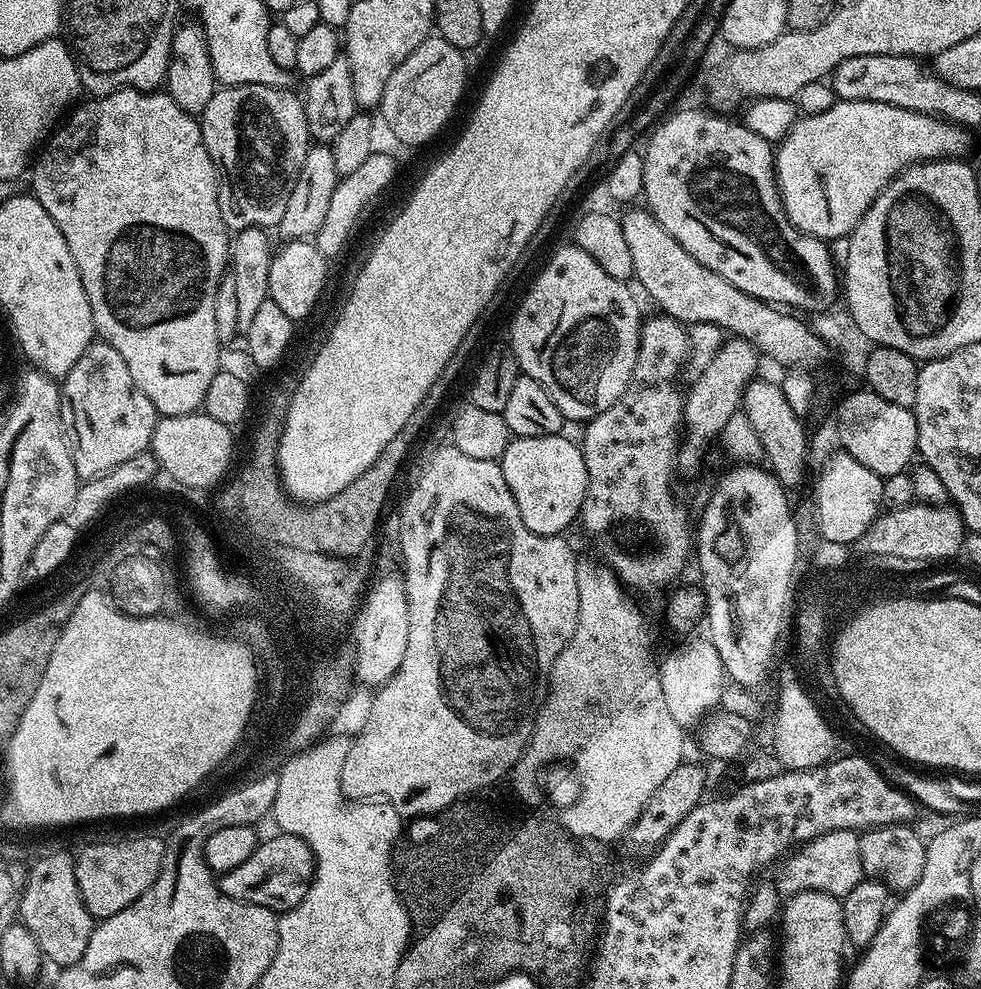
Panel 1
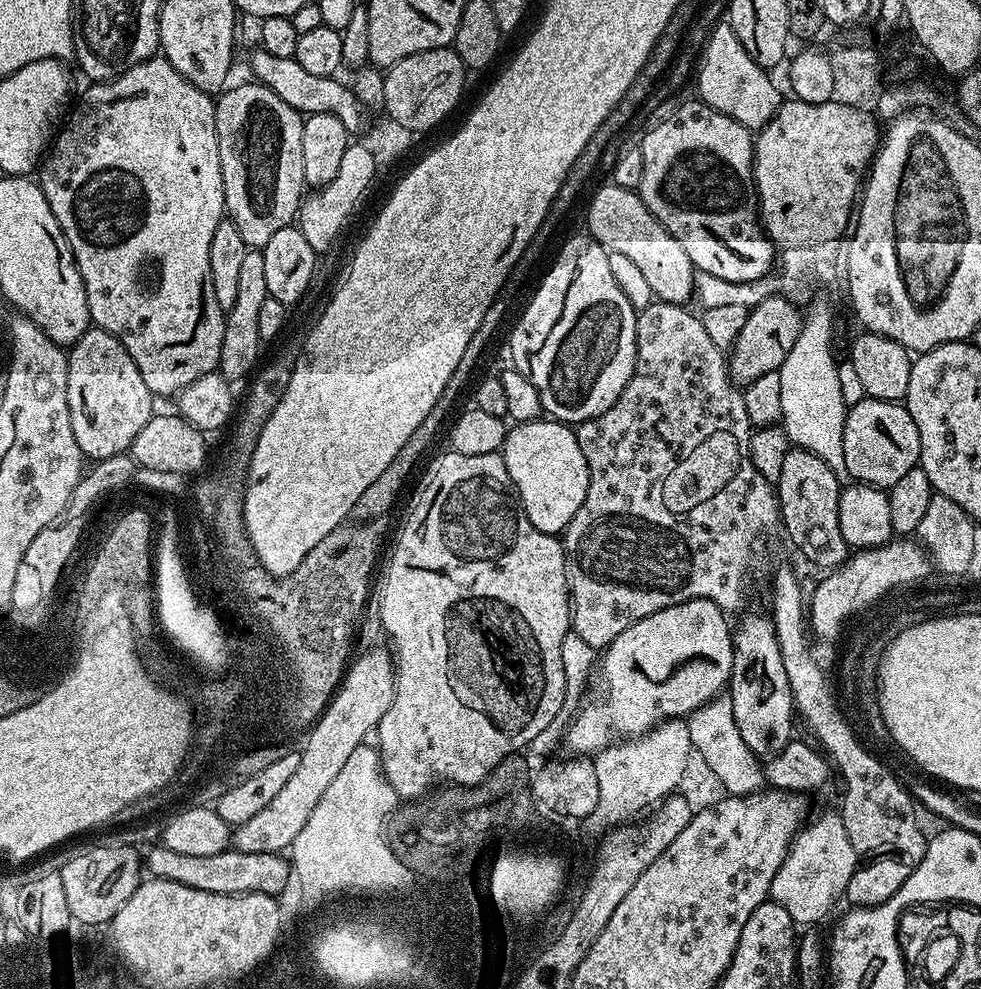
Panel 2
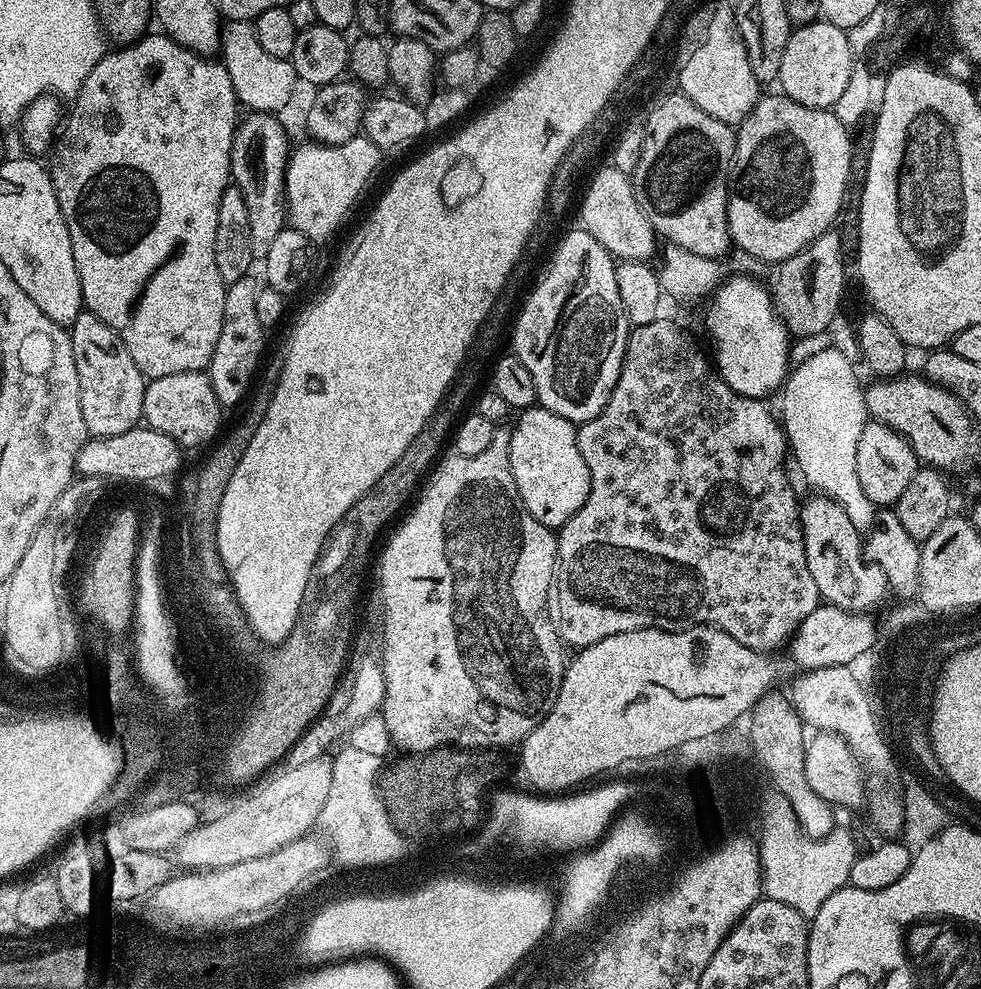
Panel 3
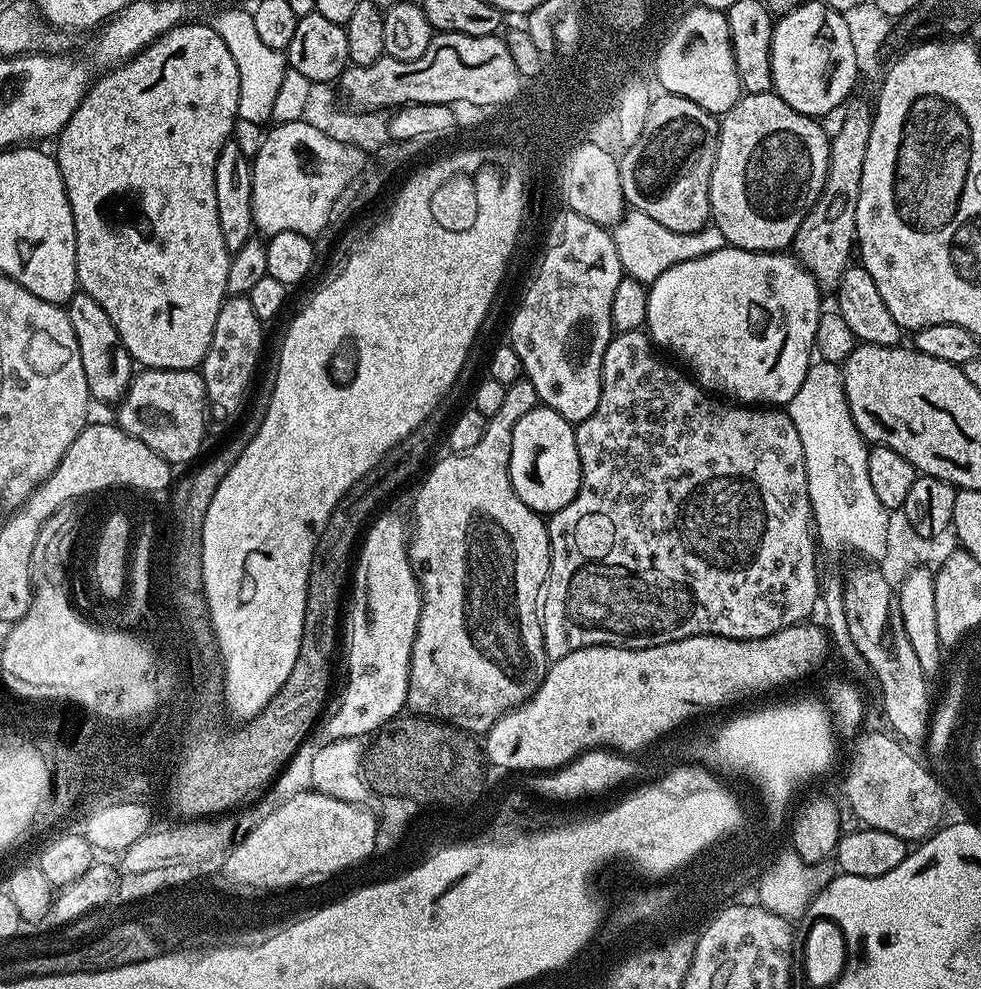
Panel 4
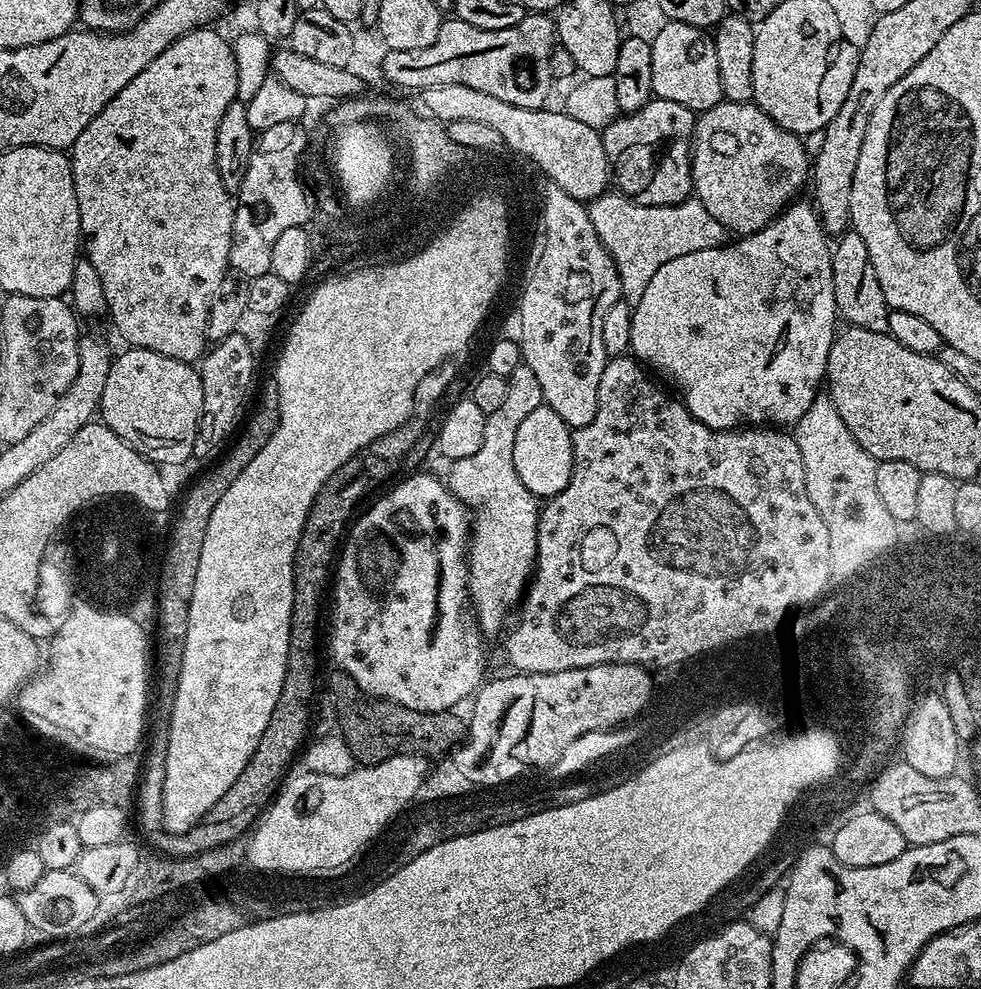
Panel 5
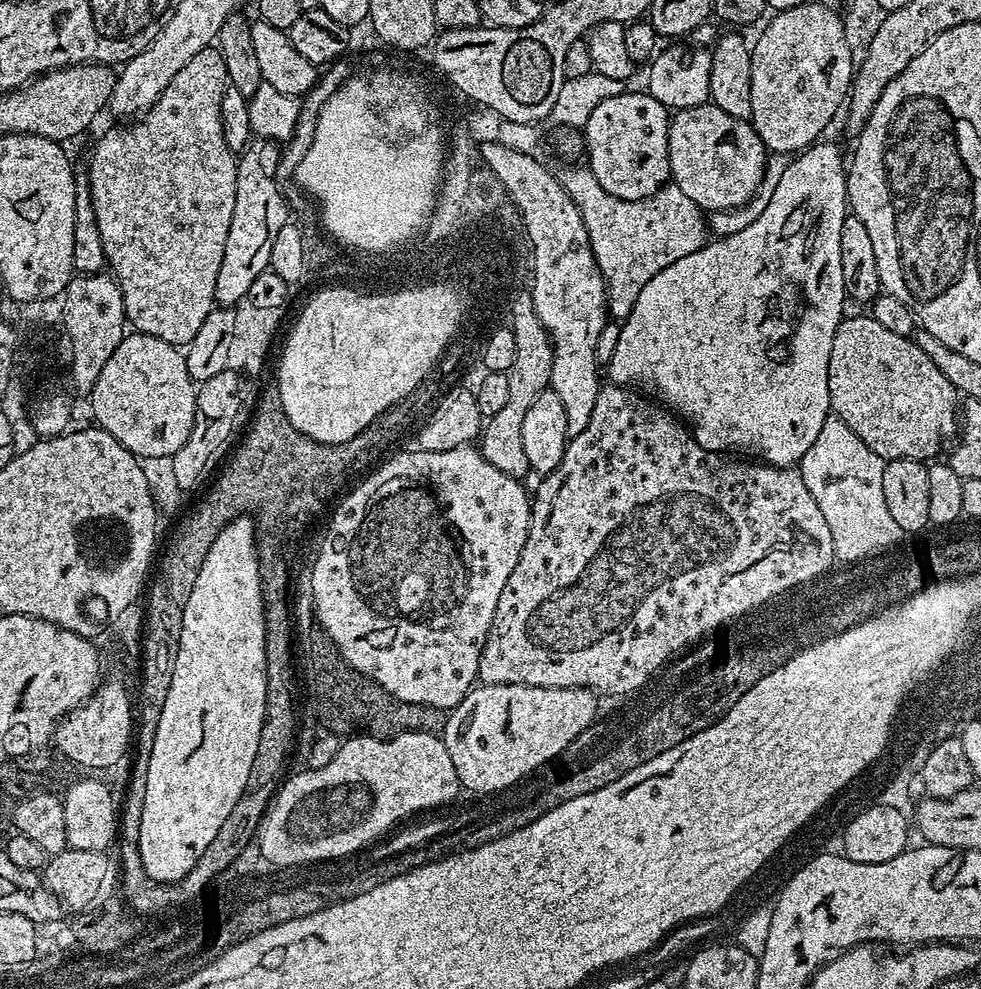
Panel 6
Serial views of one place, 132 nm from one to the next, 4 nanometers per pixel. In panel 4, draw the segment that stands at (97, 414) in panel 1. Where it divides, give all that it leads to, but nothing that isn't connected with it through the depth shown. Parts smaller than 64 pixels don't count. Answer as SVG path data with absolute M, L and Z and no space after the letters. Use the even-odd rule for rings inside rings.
M77 291L68 301L66 311L70 326L74 326L74 338L78 338L78 354L82 354L82 370L86 370L86 386L89 397L96 400L118 402L128 391L128 383L134 375L134 361L126 350L114 322L106 315L106 310L90 298L90 294Z

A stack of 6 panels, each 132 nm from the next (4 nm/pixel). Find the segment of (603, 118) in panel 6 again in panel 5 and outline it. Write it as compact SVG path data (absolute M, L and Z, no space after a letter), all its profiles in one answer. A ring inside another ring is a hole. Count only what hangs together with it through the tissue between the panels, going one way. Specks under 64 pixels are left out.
M653 98L642 110L607 121L602 135L615 187L634 202L646 206L670 206L689 199L693 195L692 142L697 119L697 113L678 106L678 102Z

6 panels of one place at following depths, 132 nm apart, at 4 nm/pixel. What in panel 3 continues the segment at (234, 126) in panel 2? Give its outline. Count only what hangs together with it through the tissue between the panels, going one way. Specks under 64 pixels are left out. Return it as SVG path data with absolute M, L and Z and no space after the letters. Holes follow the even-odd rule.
M255 112L246 115L236 125L236 135L232 137L232 175L231 183L242 190L242 198L246 198L246 211L250 217L250 242L253 257L262 258L270 250L274 238L286 227L286 201L284 198L284 175L288 169L290 143L282 125L276 121L275 115L267 112Z

